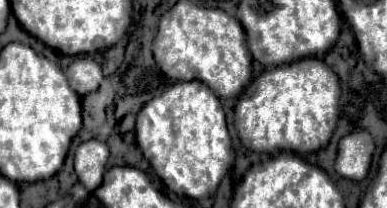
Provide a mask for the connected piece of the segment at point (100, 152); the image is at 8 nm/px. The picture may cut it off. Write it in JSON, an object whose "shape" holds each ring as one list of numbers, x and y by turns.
{"shape":[[89,139,77,147,75,173,87,191,95,191,101,185,107,157,109,157,109,149,103,141]]}

